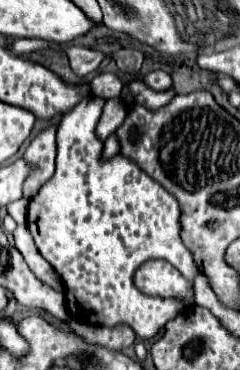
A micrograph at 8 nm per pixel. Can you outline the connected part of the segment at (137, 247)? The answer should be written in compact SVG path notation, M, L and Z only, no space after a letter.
M89 96L85 98L81 104L77 104L71 112L63 114L61 118L61 124L59 124L59 130L57 130L57 168L55 168L55 174L51 180L47 180L39 192L35 194L35 198L31 198L29 202L29 212L27 212L27 226L35 238L35 244L41 252L41 256L59 272L59 276L65 278L65 298L67 298L67 310L71 314L71 318L79 320L79 322L91 322L91 326L107 326L107 328L115 328L119 324L127 324L139 338L143 340L149 340L153 336L157 336L157 332L173 318L177 318L187 306L183 300L169 300L169 298L153 298L153 296L145 296L143 292L139 292L133 284L133 274L135 270L149 258L163 258L167 260L169 264L173 264L177 270L181 270L181 274L187 278L187 280L193 280L199 270L197 270L197 264L193 262L193 256L187 252L187 248L183 246L181 242L181 206L177 204L177 200L161 186L157 184L151 176L147 176L147 172L143 172L141 168L137 168L137 164L133 164L133 160L121 156L121 154L115 154L113 158L103 158L103 142L97 138L95 134L95 126L101 118L101 110L103 110L103 98L97 98L97 96Z

